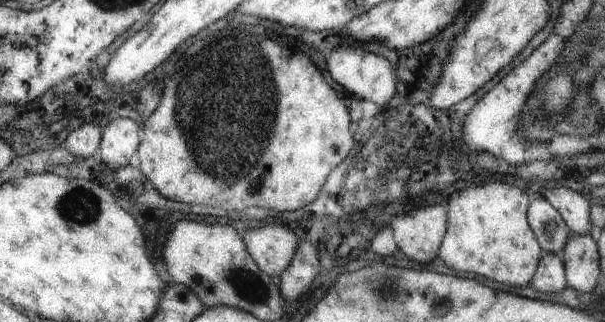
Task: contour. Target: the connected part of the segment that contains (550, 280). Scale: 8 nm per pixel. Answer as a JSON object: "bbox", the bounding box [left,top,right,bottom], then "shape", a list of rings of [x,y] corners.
{"bbox":[528,253,567,293],"shape":[[[545,253],[539,257],[538,267],[528,285],[542,293],[558,293],[567,285],[563,261],[556,254]]]}

